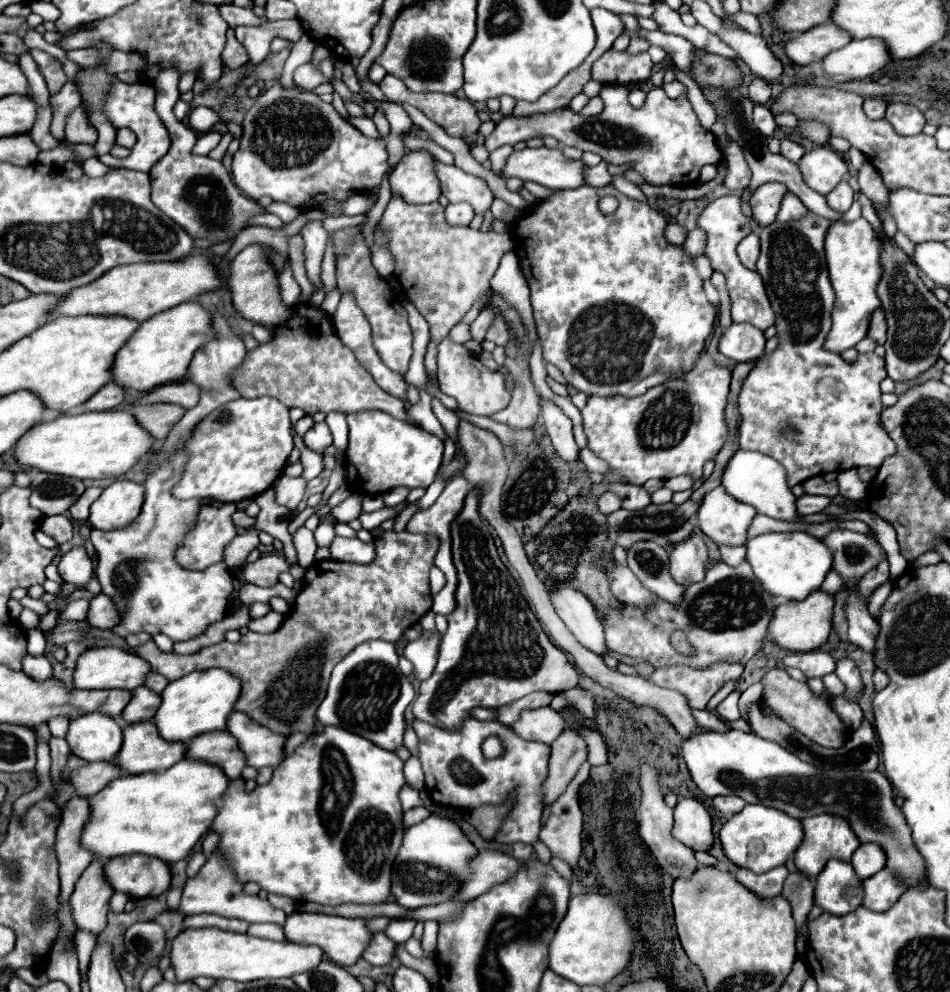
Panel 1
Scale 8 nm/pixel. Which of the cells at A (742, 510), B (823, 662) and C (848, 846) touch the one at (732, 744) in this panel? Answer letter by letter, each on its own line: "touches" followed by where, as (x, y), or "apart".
A: apart
B: apart
C: touches (837, 816)

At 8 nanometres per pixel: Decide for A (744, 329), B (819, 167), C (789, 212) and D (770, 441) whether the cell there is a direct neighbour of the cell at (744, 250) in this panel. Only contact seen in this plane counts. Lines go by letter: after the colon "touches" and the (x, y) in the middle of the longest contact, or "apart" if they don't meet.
A: apart
B: apart
C: apart
D: touches (760, 249)

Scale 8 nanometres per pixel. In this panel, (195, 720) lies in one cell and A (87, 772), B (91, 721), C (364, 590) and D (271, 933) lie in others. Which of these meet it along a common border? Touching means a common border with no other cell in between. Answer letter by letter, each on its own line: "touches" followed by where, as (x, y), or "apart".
A: apart
B: apart
C: touches (219, 668)
D: apart

